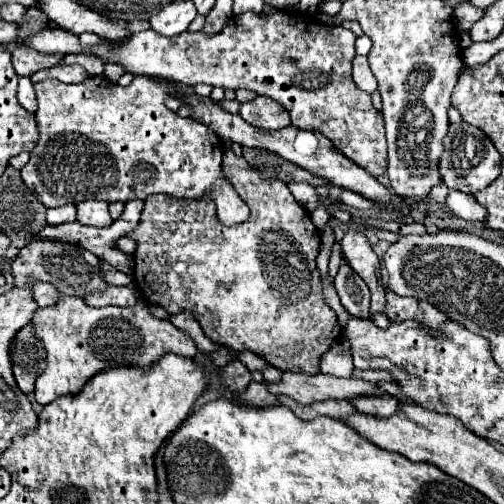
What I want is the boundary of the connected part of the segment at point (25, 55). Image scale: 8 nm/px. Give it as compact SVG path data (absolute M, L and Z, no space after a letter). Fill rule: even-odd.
M14 48L12 50L12 62L18 76L32 76L34 72L42 68L52 68L58 64L62 56L46 56L40 52L34 52L32 48Z

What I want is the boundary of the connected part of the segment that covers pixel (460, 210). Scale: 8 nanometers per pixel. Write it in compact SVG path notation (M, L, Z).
M460 190L448 192L446 206L452 214L456 214L458 218L464 218L464 220L484 222L484 218L486 218L486 210L476 202L476 198L472 194L466 194L466 192L460 192Z

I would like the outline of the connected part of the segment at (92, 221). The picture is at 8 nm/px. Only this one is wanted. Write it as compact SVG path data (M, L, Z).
M86 200L76 206L78 210L78 222L84 226L110 226L112 218L108 214L108 204L98 200Z

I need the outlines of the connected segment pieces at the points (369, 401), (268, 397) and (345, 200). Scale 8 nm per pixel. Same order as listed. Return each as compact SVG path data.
M362 396L362 400L350 400L358 412L374 418L390 418L398 412L398 400L394 396Z
M250 382L248 392L242 394L240 400L246 400L246 404L260 404L260 406L276 404L276 396L262 382Z
M344 190L340 196L338 196L338 202L348 206L348 208L356 208L356 210L368 210L372 206L370 200L366 200L364 196L356 194L356 192L350 192L350 190Z

